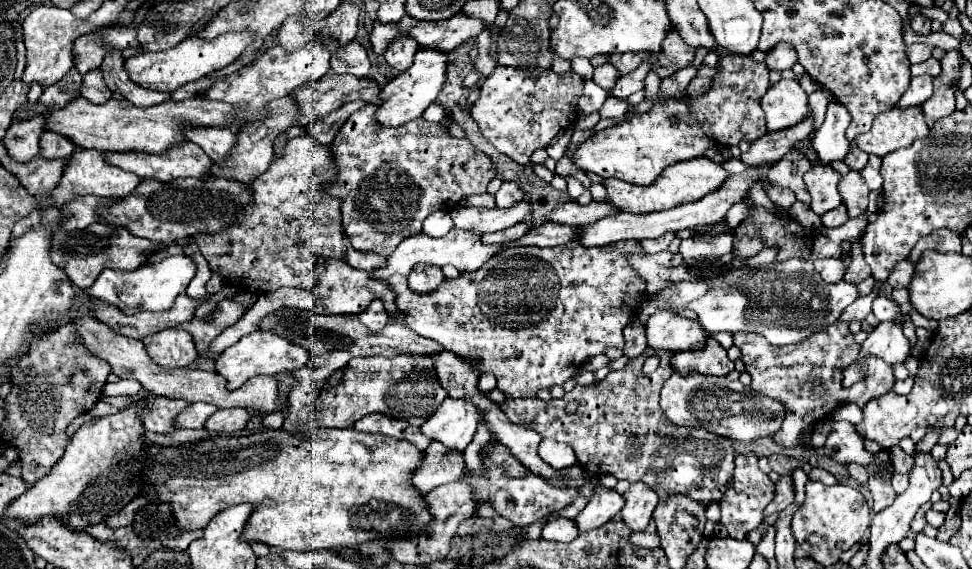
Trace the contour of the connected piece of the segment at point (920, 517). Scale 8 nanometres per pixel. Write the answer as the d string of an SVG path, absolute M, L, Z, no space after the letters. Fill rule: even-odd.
M927 502L923 504L918 512L916 513L915 517L913 518L913 521L911 522L911 531L913 532L921 532L927 525L926 519L925 519L925 512L927 512L932 507L932 502Z

